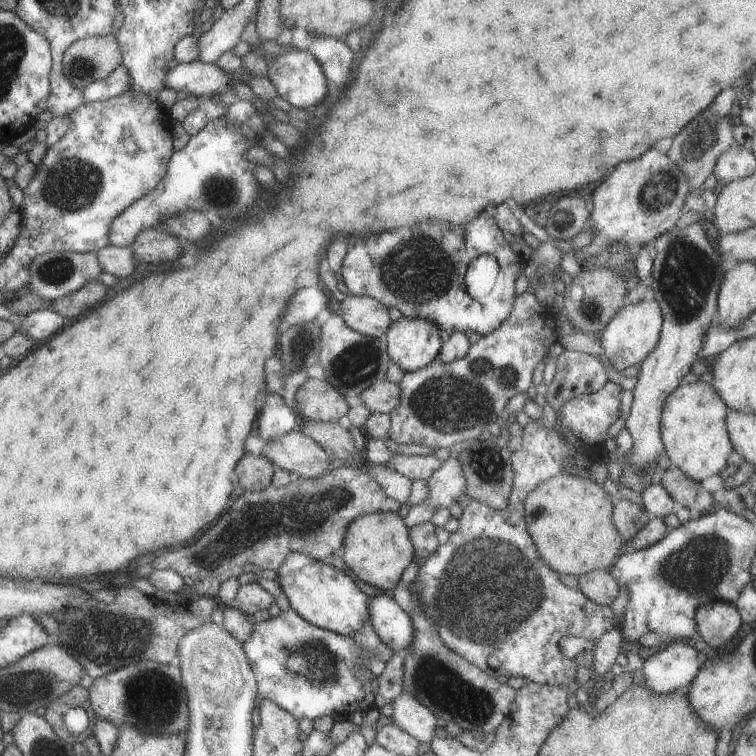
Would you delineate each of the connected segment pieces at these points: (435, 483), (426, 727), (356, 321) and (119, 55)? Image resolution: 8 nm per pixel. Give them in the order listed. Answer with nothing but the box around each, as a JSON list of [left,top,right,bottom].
[[403,456,466,528],[393,691,437,743],[338,295,392,337],[63,33,123,90]]

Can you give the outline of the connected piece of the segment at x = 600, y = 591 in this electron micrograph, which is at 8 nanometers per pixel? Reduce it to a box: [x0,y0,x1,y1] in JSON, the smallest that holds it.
[576,569,620,605]

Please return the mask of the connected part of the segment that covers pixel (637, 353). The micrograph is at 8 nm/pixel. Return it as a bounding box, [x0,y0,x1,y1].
[598,296,663,372]

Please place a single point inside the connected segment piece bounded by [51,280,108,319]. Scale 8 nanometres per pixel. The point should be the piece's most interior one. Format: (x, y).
(71, 306)

